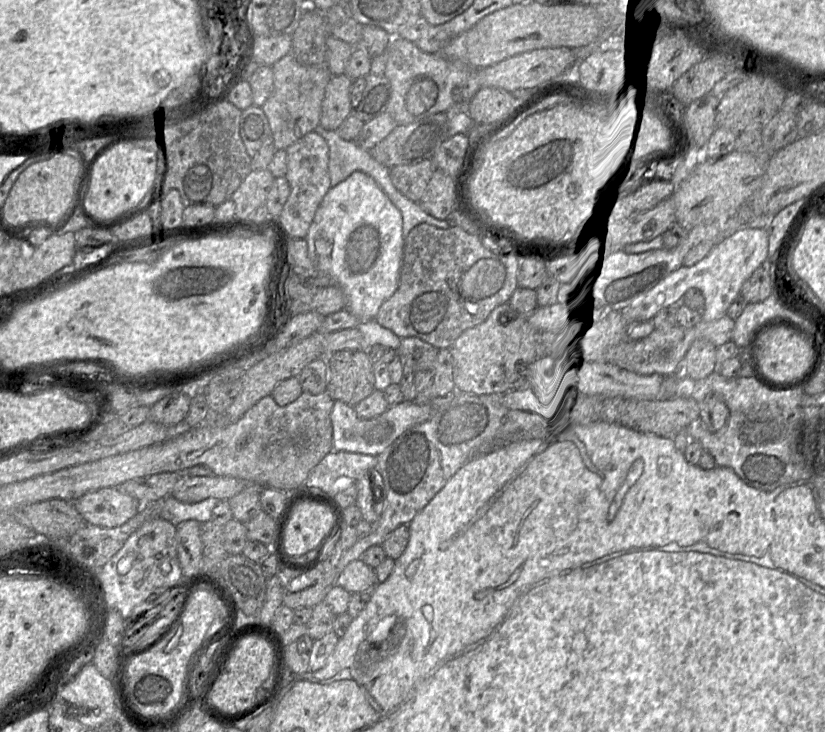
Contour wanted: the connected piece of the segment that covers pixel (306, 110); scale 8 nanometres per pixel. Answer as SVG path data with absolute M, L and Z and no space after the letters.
M289 53L272 66L274 90L261 107L267 116L276 150L285 150L320 125L326 86L332 75L327 66L304 66Z

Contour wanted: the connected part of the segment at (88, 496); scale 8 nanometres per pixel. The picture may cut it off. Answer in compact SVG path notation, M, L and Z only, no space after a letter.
M119 487L88 492L73 503L87 524L105 528L125 524L142 507L141 502Z

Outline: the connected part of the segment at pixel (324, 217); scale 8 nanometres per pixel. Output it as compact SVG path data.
M354 171L331 187L305 237L315 267L329 276L345 297L345 308L360 322L376 318L380 306L397 290L404 253L403 218L368 174Z

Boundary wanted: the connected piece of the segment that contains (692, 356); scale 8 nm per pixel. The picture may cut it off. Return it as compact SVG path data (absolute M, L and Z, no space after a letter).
M696 340L688 350L678 367L678 373L672 376L688 377L700 380L715 371L716 346L707 340Z

